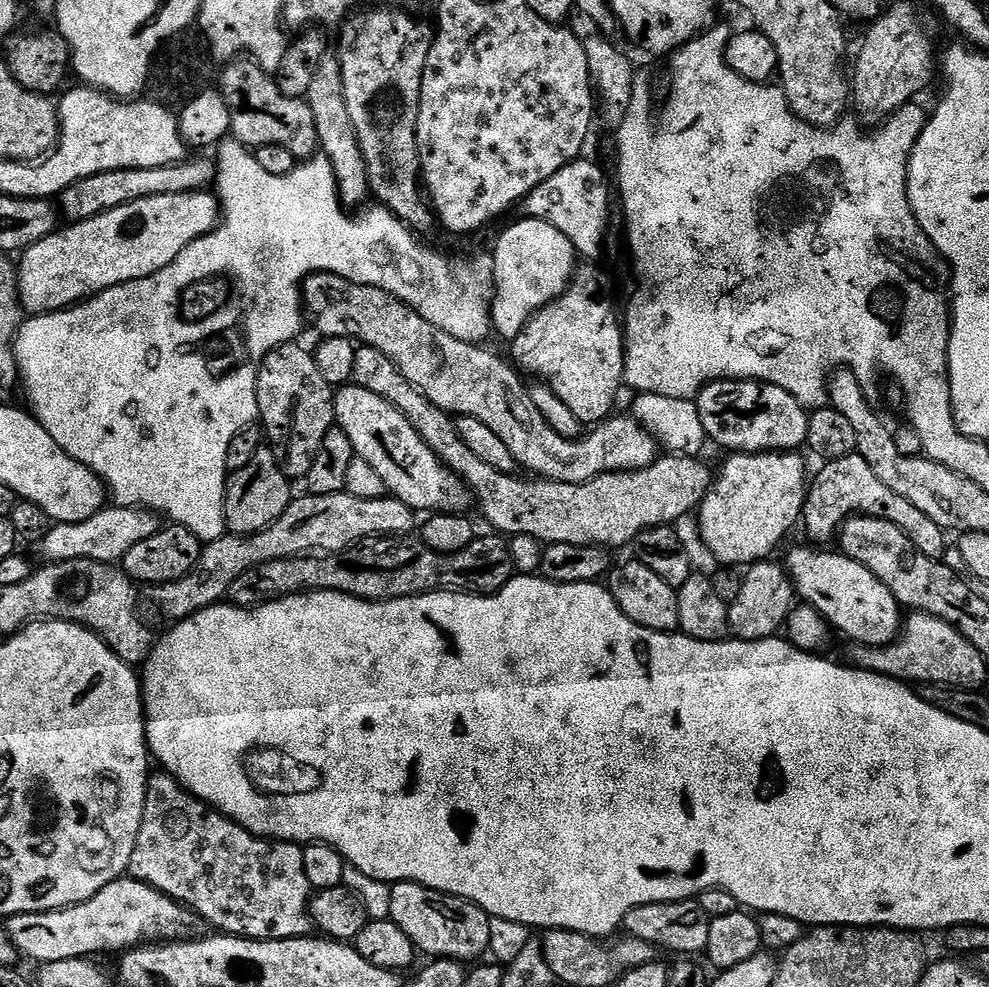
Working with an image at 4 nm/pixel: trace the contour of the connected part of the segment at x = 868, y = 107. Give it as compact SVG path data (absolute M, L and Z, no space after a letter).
M896 4L885 16L871 21L872 29L864 36L864 45L856 56L856 73L850 76L850 100L856 104L859 123L867 126L879 126L894 115L904 104L913 103L916 95L932 80L932 75L938 72L938 64L932 61L932 40L924 33L916 12L908 4Z

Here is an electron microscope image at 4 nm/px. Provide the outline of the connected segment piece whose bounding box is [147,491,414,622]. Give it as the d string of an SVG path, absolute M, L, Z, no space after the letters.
M349 492L314 496L297 495L291 506L270 526L249 536L225 534L209 540L200 549L196 565L182 578L165 584L153 584L147 589L148 600L168 619L179 622L206 610L211 604L227 597L234 578L246 574L254 566L285 560L291 556L335 554L373 538L400 538L412 528L414 513L391 494L378 498L354 498Z

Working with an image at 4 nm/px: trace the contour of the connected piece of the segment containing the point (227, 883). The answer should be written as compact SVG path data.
M167 774L149 775L148 785L146 786L146 806L142 810L142 826L138 830L138 842L134 846L134 854L130 854L130 866L127 875L134 880L140 880L144 884L148 884L154 890L158 890L162 894L166 894L172 900L189 908L196 915L204 919L205 925L214 927L221 933L230 936L247 936L250 940L289 940L290 938L298 938L299 936L309 935L313 931L314 925L311 916L308 914L308 901L313 895L314 890L310 886L310 882L306 878L306 866L304 865L304 848L299 844L291 842L277 842L274 840L265 840L263 836L255 836L253 832L247 832L242 825L234 823L223 816L222 813L211 808L194 794L190 794L187 790L177 782L176 777Z

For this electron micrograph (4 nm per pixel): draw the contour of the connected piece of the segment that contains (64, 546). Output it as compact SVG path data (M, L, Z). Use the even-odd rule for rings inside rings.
M105 506L94 518L86 518L86 522L73 524L53 523L48 529L46 538L40 541L39 551L44 551L44 560L97 560L103 564L123 561L130 546L138 546L138 542L146 542L146 538L154 538L162 527L162 520L155 512L146 508L121 508Z

